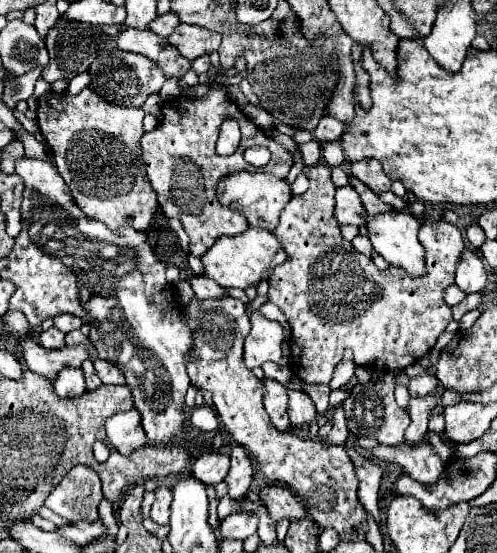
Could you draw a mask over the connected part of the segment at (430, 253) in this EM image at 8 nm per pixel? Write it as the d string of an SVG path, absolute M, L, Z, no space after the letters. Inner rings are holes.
M309 167L305 169L305 175L309 179L309 189L303 195L293 197L285 205L280 214L279 225L275 229L275 237L287 253L287 259L283 265L275 267L269 277L269 301L285 313L293 333L291 371L297 373L303 383L329 383L333 377L333 369L341 361L345 349L353 351L353 359L357 365L367 365L377 371L399 371L413 365L431 351L437 337L453 319L451 307L443 301L443 291L445 287L455 283L455 269L465 247L461 231L447 221L421 219L418 239L425 248L425 275L411 277L395 265L379 271L371 257L355 251L353 245L341 237L339 225L333 217L335 185L331 181L329 167Z

